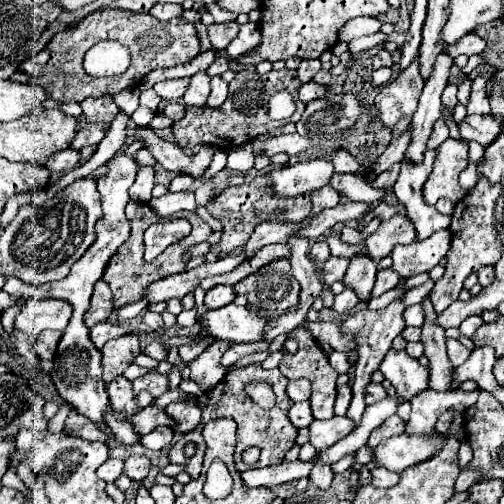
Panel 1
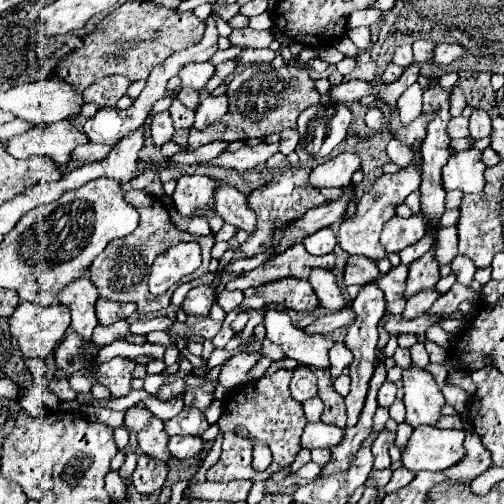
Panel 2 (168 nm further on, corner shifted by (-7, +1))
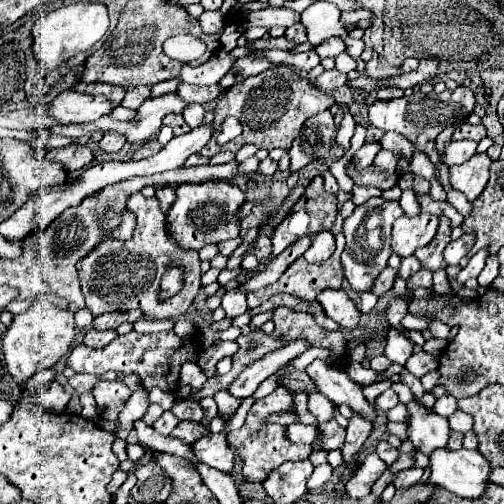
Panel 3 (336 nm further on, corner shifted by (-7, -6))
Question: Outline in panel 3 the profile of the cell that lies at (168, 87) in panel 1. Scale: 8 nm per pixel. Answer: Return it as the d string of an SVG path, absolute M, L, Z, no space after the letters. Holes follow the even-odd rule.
M219 49L205 63L201 63L197 67L185 65L183 71L181 71L181 75L179 75L179 79L185 81L185 83L191 83L191 85L201 85L201 87L217 85L219 79L231 69L233 61L235 61L235 57L231 57L229 53L225 53L223 49Z

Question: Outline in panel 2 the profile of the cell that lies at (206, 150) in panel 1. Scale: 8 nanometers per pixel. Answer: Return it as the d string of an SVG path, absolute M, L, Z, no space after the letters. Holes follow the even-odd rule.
M219 182L219 192L215 192L215 212L247 234L255 232L255 212L251 212L247 198L227 182Z

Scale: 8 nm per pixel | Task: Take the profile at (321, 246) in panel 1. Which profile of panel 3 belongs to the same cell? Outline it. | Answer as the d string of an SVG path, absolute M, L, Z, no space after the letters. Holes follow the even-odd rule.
M321 231L317 235L313 235L313 245L305 251L305 261L307 263L321 263L325 259L331 257L331 253L335 251L335 239L329 231Z

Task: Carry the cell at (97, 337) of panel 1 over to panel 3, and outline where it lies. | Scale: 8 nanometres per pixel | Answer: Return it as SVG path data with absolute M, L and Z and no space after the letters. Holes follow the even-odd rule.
M89 329L83 343L87 347L93 347L93 349L101 349L105 345L109 345L113 339L117 337L117 331L113 329L107 329L107 331L97 331L97 329Z

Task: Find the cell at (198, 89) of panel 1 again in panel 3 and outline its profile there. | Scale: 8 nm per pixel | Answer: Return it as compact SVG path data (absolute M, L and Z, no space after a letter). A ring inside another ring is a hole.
M239 57L235 61L235 67L231 67L231 71L219 81L219 87L221 89L229 89L231 85L235 85L235 83L239 83L239 81L251 77L251 75L257 75L261 71L267 71L271 67L273 67L273 63L269 63L267 59L259 59L259 57L257 59L253 59L253 57Z

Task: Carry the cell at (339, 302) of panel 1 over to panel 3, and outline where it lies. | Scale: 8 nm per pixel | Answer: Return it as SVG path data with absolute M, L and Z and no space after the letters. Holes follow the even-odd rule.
M295 339L287 345L281 347L281 351L271 351L267 353L263 359L251 363L229 387L229 393L237 399L249 397L255 393L255 389L269 377L273 375L277 369L281 369L285 363L289 363L291 359L299 357L303 351L307 351L311 347L311 343L307 343L307 339Z

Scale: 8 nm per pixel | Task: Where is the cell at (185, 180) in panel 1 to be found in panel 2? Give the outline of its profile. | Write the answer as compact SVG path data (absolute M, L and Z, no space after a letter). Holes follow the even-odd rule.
M181 176L177 180L177 188L173 194L173 204L181 216L203 216L205 212L213 212L213 194L217 190L217 180L209 176Z

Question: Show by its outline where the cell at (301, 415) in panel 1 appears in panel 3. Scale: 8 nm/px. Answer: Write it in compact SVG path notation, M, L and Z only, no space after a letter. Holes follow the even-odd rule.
M311 393L309 411L315 415L315 419L319 423L325 423L325 421L329 421L333 417L333 403L321 393Z

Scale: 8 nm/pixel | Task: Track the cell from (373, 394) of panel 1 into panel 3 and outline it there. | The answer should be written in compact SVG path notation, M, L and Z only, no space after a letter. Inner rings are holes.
M387 389L385 393L381 393L381 395L375 399L375 407L377 407L377 409L383 409L383 411L393 409L397 403L399 403L399 399L397 399L397 393L395 393L393 389Z

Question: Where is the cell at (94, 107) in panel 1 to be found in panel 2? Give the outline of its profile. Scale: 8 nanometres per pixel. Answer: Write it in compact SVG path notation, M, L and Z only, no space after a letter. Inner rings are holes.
M105 76L85 88L85 102L95 102L99 108L115 108L117 100L127 92L129 80L125 76Z

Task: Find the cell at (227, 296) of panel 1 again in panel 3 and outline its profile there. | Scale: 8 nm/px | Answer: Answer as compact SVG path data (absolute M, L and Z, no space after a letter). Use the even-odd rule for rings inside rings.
M233 289L233 291L227 291L227 293L223 295L221 307L225 309L225 313L227 313L227 317L229 317L229 319L243 315L243 313L247 311L245 293L241 293L241 291L235 291L235 289Z

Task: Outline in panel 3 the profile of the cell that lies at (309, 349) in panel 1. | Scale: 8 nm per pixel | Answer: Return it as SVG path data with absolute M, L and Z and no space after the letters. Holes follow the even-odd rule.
M335 419L319 425L319 431L323 435L323 439L321 439L323 451L331 451L331 449L341 449L343 447L343 443L345 443L345 429Z

